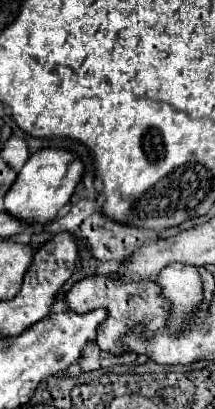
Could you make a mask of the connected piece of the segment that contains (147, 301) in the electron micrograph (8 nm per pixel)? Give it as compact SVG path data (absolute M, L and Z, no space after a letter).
M89 275L73 285L73 289L67 293L67 303L69 303L69 309L77 313L93 311L99 307L109 309L107 319L97 329L97 343L103 351L109 351L113 355L123 353L123 347L119 345L119 335L123 335L135 323L143 321L147 325L147 331L155 333L157 329L167 325L165 321L169 317L169 299L161 293L157 279L125 281L119 275Z

